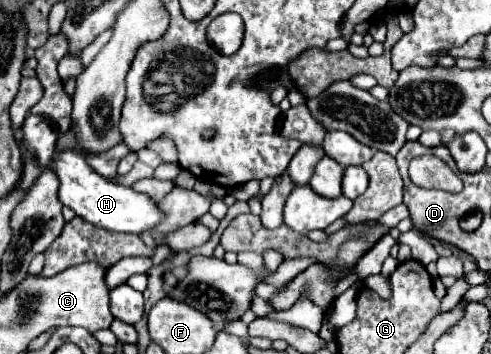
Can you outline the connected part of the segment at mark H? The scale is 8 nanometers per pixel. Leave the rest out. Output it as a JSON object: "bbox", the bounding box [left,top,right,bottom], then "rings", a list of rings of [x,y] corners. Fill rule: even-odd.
{"bbox":[49,150,163,234],"rings":[[[71,150],[55,152],[49,166],[57,178],[59,178],[59,192],[57,198],[63,206],[69,206],[75,210],[75,214],[99,228],[115,230],[115,232],[133,232],[141,234],[143,230],[151,230],[163,220],[163,212],[157,208],[155,202],[147,194],[139,194],[127,186],[113,184],[103,176],[97,176],[97,172],[85,162],[81,154],[75,154]]]}

